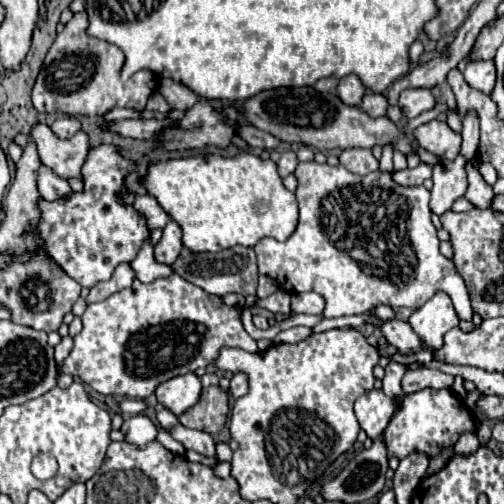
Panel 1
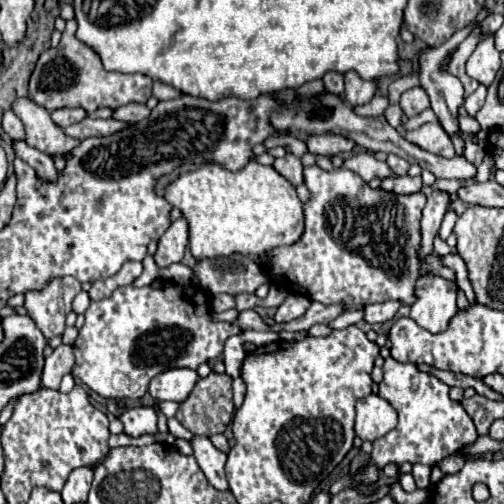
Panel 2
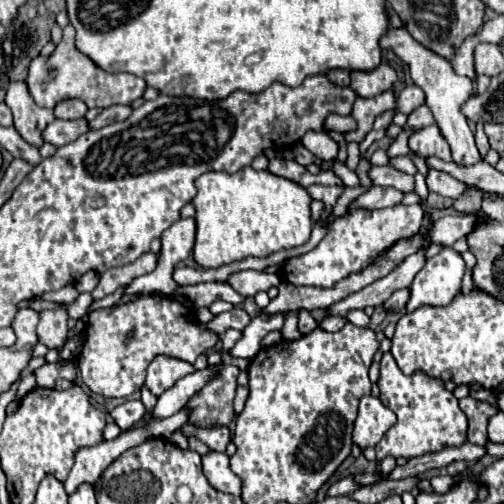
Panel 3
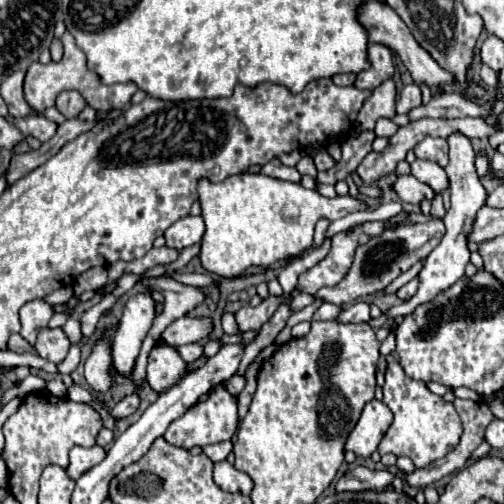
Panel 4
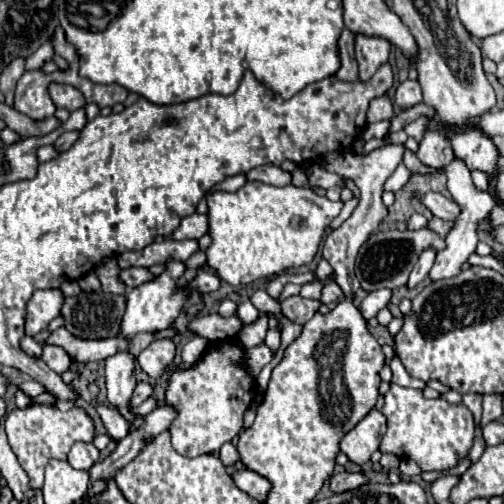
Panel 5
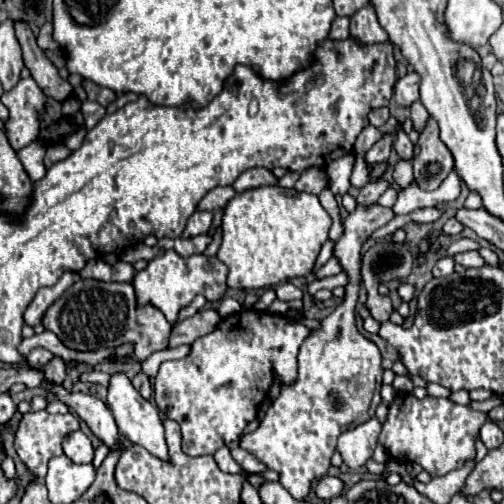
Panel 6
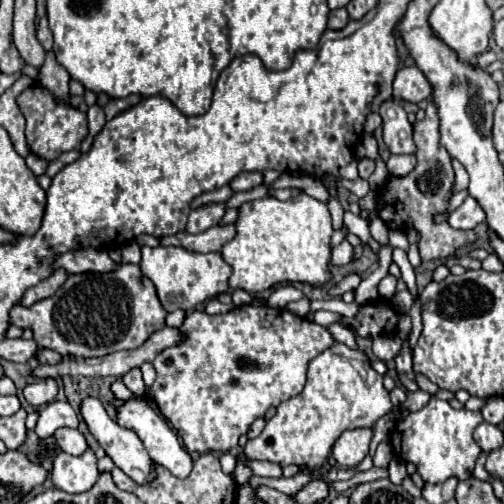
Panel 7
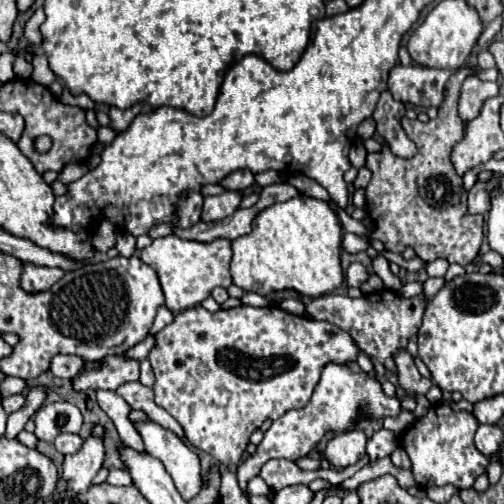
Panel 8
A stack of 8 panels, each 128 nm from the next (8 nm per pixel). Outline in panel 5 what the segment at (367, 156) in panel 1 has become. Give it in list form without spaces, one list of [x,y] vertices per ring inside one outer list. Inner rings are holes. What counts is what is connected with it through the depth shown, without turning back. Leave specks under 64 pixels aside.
[[[424,192],[420,194],[420,202],[438,218],[442,220],[456,220],[456,212],[460,212],[460,208],[456,208],[456,204],[452,204],[452,200],[444,198],[438,192]]]

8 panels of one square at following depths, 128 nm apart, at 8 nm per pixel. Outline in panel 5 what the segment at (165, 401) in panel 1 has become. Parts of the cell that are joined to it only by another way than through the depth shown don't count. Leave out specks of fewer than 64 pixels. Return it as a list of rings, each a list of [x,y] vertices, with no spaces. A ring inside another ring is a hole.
[[[154,340],[138,358],[142,370],[150,376],[150,378],[160,378],[172,364],[176,358],[176,346],[172,340]]]

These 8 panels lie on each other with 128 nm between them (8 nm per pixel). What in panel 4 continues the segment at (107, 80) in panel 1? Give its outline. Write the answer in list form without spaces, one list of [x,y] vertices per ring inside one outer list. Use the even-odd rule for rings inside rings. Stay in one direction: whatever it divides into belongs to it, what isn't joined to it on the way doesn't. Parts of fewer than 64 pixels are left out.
[[[64,32],[62,36],[62,42],[64,42],[64,56],[60,62],[50,62],[46,66],[46,74],[42,74],[44,80],[30,80],[30,74],[26,74],[26,80],[24,80],[24,96],[26,96],[26,102],[34,108],[34,110],[44,110],[44,108],[50,108],[54,106],[54,100],[60,92],[68,90],[68,88],[74,88],[78,90],[84,100],[88,102],[88,106],[92,106],[94,110],[98,112],[108,112],[112,108],[122,108],[130,102],[130,98],[134,96],[134,92],[138,90],[138,86],[134,82],[124,82],[124,84],[112,84],[112,86],[104,86],[100,76],[94,74],[92,70],[88,70],[86,66],[86,56],[84,52],[76,46],[74,42],[74,36],[70,32]]]

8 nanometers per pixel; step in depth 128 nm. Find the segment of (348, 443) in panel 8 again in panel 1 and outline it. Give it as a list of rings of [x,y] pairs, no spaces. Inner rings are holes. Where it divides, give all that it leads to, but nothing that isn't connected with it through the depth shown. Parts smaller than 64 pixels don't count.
[[[370,390],[362,394],[354,404],[356,418],[360,422],[360,428],[366,430],[368,438],[376,438],[384,432],[388,426],[392,414],[394,414],[394,400],[386,396],[382,390]]]

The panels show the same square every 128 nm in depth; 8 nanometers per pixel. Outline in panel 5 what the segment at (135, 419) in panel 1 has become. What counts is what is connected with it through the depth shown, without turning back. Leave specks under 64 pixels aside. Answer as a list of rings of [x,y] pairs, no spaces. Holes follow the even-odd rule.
[[[138,382],[136,384],[136,388],[134,388],[134,394],[132,394],[132,398],[130,398],[130,406],[134,408],[134,406],[140,406],[146,398],[150,398],[154,394],[154,390],[152,390],[152,386],[150,384],[146,384],[146,382]]]

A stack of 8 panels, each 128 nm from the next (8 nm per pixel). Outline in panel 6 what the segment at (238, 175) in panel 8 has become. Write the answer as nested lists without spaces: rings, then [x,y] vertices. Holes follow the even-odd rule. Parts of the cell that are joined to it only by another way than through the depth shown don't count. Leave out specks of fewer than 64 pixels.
[[[250,168],[234,182],[234,190],[244,192],[248,188],[268,186],[268,184],[276,184],[276,182],[278,182],[278,178],[272,174],[272,170],[268,170],[268,168]]]

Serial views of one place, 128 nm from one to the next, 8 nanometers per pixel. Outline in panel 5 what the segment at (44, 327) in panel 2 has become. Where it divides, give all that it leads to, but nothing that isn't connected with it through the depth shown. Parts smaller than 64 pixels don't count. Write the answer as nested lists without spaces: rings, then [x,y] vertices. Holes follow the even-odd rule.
[[[42,344],[44,352],[42,352],[42,360],[50,366],[50,370],[54,370],[56,374],[62,374],[64,370],[70,368],[72,360],[68,356],[68,352],[62,346],[54,346],[54,344]]]

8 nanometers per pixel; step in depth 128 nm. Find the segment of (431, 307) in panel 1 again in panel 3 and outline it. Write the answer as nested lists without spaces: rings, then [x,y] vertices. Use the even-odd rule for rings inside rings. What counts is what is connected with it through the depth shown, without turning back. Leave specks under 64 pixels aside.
[[[450,246],[444,248],[416,274],[406,310],[414,312],[420,306],[448,306],[460,292],[464,270],[466,266],[460,254]]]

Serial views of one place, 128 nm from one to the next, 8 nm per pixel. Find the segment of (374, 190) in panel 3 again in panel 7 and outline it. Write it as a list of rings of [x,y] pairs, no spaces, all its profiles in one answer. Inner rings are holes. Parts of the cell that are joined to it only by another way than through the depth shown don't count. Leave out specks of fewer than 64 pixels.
[[[304,192],[286,202],[274,196],[244,202],[234,226],[236,236],[220,250],[224,262],[232,266],[230,288],[258,294],[280,282],[308,282],[312,286],[328,282],[330,236],[334,230],[324,202]]]

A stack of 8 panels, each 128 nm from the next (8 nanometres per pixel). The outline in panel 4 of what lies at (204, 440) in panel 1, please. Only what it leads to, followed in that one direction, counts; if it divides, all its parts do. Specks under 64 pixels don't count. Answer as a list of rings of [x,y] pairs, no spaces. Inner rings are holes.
[[[228,460],[214,464],[214,482],[226,490],[226,492],[242,492],[250,494],[252,490],[252,478],[240,470],[236,470]]]

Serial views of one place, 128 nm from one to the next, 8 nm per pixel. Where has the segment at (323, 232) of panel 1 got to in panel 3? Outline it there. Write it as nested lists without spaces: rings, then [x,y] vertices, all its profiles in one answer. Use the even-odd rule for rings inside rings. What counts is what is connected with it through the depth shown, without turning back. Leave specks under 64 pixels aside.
[[[312,184],[306,188],[306,192],[310,194],[310,198],[322,200],[324,202],[324,212],[322,212],[322,220],[328,220],[328,216],[332,214],[332,208],[336,204],[336,200],[340,198],[340,194],[344,192],[344,184],[340,186],[324,186],[324,184]],[[396,204],[390,208],[368,210],[368,222],[364,224],[330,224],[320,244],[304,256],[286,260],[286,264],[282,264],[282,268],[278,270],[278,276],[282,282],[294,284],[294,286],[332,288],[336,282],[348,278],[350,274],[362,272],[380,254],[388,252],[398,240],[408,240],[416,236],[416,232],[420,230],[422,216],[424,216],[424,210],[420,204],[412,204],[412,206]]]

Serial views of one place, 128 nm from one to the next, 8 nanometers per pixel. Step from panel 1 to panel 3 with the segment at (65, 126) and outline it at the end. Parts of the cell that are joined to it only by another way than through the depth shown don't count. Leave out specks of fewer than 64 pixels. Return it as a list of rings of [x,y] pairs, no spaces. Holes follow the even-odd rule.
[[[64,100],[64,102],[56,104],[54,116],[60,120],[78,120],[78,118],[84,118],[86,110],[88,108],[82,100]]]

